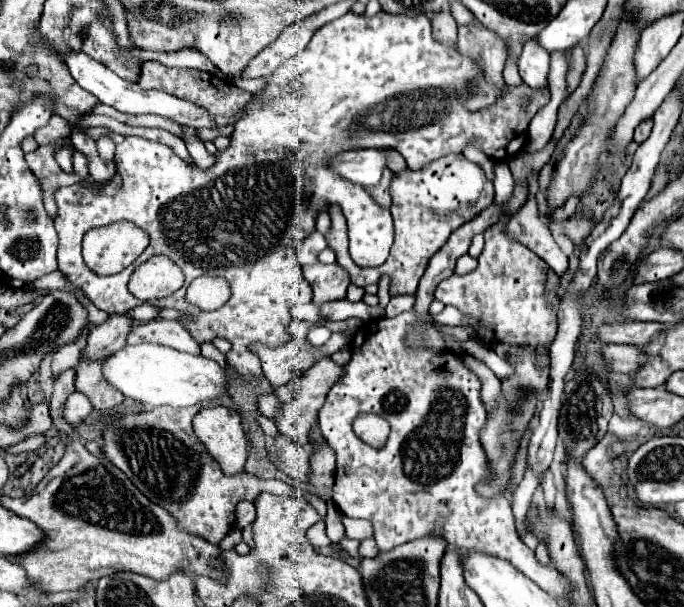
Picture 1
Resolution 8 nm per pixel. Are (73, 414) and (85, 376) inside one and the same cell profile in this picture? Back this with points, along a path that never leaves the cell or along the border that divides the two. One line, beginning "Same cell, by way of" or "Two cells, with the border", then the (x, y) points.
Two cells, with the border (75, 389), (78, 389), (80, 392), (86, 394), (86, 396), (90, 399), (91, 405), (93, 406), (93, 410)

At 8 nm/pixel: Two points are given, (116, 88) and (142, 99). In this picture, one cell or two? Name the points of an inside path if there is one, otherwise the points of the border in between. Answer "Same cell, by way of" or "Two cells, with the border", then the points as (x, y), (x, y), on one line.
Same cell, by way of (129, 98)

